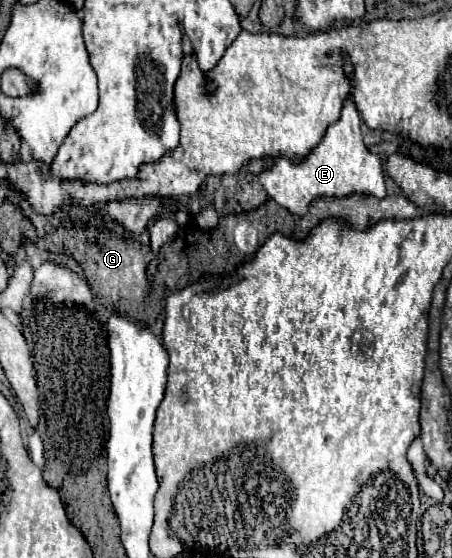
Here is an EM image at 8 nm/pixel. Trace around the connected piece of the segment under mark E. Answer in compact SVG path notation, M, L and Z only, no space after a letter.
M346 101L340 119L328 127L322 143L302 163L292 163L290 159L280 157L274 161L270 171L260 173L260 183L266 193L296 217L304 217L316 199L350 197L354 193L374 193L374 197L386 197L382 161L366 149L360 123L362 121L354 103Z

